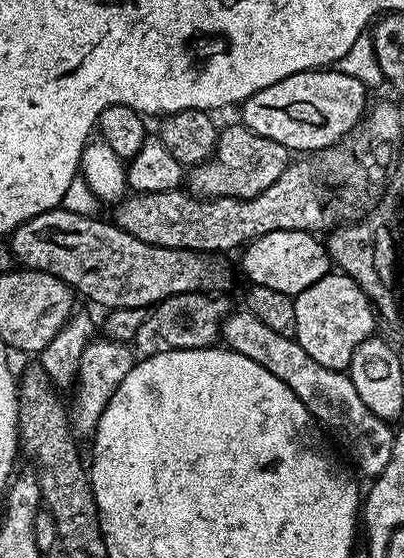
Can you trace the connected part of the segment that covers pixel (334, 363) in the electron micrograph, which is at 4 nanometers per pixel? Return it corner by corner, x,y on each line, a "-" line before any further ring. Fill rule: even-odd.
330,272
311,284
305,291
301,291
293,299
295,304
295,332
297,343
311,356
323,364
323,368
348,371
351,356
355,356
355,348
363,344
374,333
373,318
375,307
351,280
340,272

